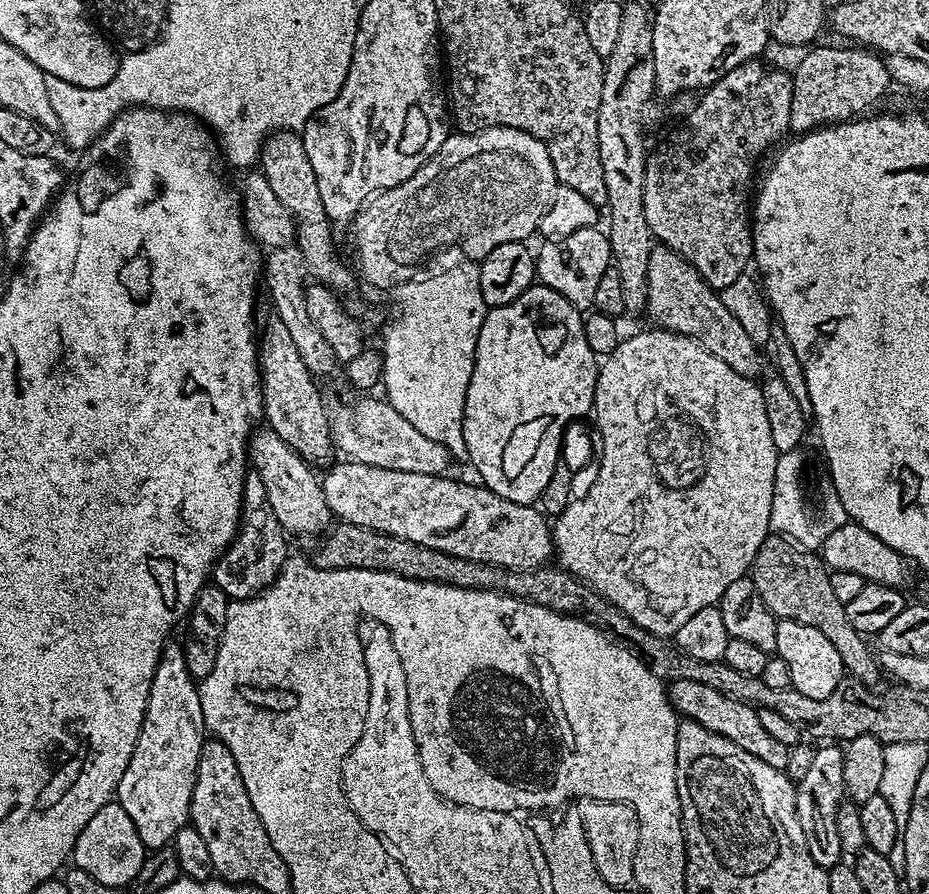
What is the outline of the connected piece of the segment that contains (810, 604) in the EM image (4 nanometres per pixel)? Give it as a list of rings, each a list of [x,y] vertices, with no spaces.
[[[769,534],[754,558],[750,575],[762,602],[766,602],[768,609],[777,618],[802,622],[802,626],[814,626],[814,630],[822,630],[822,634],[834,642],[834,650],[838,650],[844,671],[851,679],[869,686],[879,685],[876,683],[882,677],[882,669],[877,653],[872,653],[864,641],[867,639],[858,630],[854,630],[854,626],[850,626],[845,604],[834,596],[829,569],[816,552],[806,552],[791,540]]]

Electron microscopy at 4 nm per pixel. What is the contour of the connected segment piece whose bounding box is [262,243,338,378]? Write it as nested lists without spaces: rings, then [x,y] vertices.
[[[295,243],[285,244],[283,248],[274,248],[267,253],[262,264],[262,280],[263,283],[268,283],[268,296],[280,315],[279,327],[290,330],[290,338],[294,338],[294,346],[298,346],[302,362],[306,362],[313,376],[323,378],[331,374],[332,367],[338,360],[334,355],[333,345],[325,340],[323,332],[314,323],[309,297],[304,297],[304,288],[300,283],[308,279],[308,268],[304,265],[302,250]]]

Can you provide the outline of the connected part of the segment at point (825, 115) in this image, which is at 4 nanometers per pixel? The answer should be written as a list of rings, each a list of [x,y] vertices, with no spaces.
[[[817,46],[802,54],[805,55],[791,73],[791,110],[788,125],[795,135],[804,135],[805,132],[831,127],[833,124],[847,123],[863,115],[863,111],[878,101],[892,84],[884,61],[877,53],[854,46]]]

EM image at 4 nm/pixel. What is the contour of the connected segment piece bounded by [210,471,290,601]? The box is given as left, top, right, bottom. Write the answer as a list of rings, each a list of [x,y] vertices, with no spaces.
[[[249,471],[244,478],[240,519],[236,537],[216,560],[210,577],[211,583],[218,585],[228,595],[229,601],[249,600],[251,596],[265,592],[276,581],[282,566],[290,558],[289,537],[282,522],[274,518],[274,510],[270,507],[266,486],[262,486],[262,478],[258,478],[258,474],[253,471]]]

